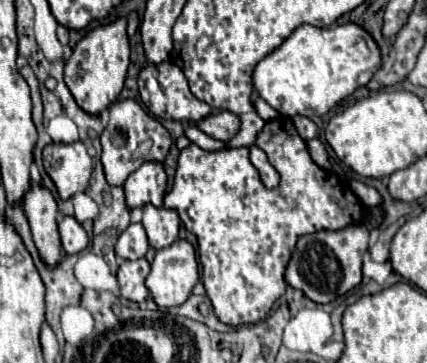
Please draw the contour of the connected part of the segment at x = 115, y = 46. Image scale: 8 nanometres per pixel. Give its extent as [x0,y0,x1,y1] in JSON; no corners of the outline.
[65,17,129,115]

